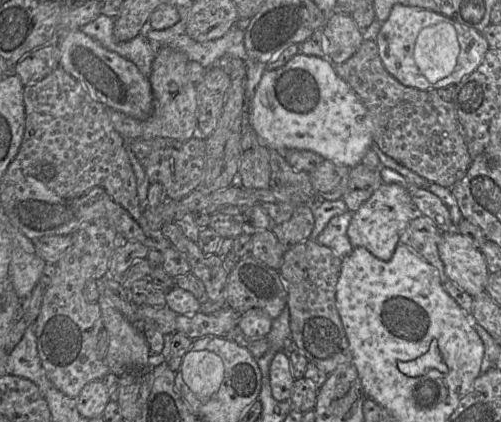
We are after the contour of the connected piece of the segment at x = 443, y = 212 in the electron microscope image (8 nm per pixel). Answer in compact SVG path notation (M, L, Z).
M412 187L410 194L417 212L431 219L437 229L442 233L453 230L449 210L438 196L425 188L418 187Z

